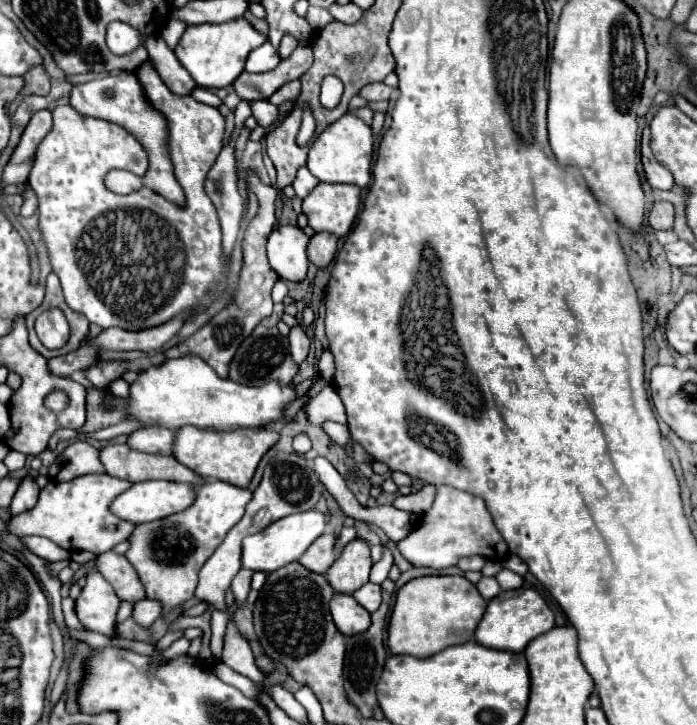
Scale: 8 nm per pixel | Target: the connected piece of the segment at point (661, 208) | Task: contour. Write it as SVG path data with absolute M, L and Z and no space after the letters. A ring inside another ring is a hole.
M656 202L650 210L648 224L654 230L668 230L674 224L674 206L670 202Z

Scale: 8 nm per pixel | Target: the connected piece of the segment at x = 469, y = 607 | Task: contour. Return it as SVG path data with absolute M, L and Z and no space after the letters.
M464 576L414 578L396 594L396 604L388 624L388 648L392 654L428 658L448 646L470 642L484 614L484 608L486 600Z

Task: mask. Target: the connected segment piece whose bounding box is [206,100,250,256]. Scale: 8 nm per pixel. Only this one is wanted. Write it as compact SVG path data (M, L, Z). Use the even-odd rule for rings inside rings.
M242 100L236 110L236 132L232 136L232 142L230 146L224 146L224 150L220 152L218 160L214 162L214 166L210 168L208 176L206 176L206 194L208 198L212 200L212 204L216 206L216 212L218 212L218 218L220 218L220 226L222 226L222 246L224 246L224 252L226 256L232 252L232 246L236 242L236 236L238 236L238 228L240 228L240 218L242 218L242 210L244 210L244 200L242 196L238 194L238 188L236 188L236 156L234 156L234 144L236 144L236 138L242 130L242 122L250 116L250 102Z

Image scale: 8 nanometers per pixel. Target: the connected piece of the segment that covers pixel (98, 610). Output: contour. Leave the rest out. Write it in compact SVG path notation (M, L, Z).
M96 570L88 574L88 586L76 600L76 614L86 630L116 638L116 612L120 598Z

